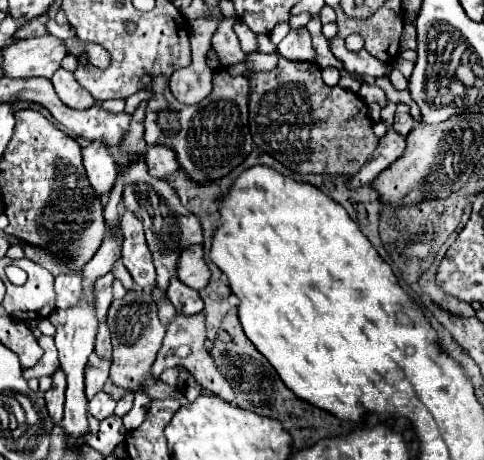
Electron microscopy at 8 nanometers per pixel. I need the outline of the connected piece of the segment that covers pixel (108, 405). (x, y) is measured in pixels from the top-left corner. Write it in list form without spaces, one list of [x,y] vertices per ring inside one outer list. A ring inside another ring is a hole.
[[[104,391],[96,393],[96,397],[90,401],[90,415],[98,421],[104,421],[106,417],[114,415],[114,407],[116,407],[116,401],[112,397],[108,397]]]

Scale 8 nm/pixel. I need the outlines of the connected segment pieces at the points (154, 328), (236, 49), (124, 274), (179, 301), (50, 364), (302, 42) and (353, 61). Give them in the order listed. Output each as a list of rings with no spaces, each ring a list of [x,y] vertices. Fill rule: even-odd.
[[[134,293],[132,297],[128,297],[128,301],[124,301],[124,305],[118,309],[114,305],[108,315],[108,327],[112,331],[112,345],[114,345],[110,381],[132,393],[143,389],[150,399],[178,399],[184,405],[186,397],[182,395],[182,391],[178,391],[176,387],[171,387],[160,379],[156,380],[150,373],[150,367],[156,359],[158,349],[162,347],[162,339],[166,333],[166,327],[158,319],[156,303],[150,299],[148,293]]]
[[[225,18],[212,37],[212,49],[216,51],[222,67],[246,63],[246,53],[240,49],[238,37],[233,29],[234,22],[234,19]]]
[[[118,261],[116,265],[114,265],[114,275],[116,275],[116,279],[124,285],[124,289],[126,291],[132,291],[134,289],[134,281],[132,281],[132,277],[130,277],[130,273],[128,273],[128,269],[122,265],[122,261]]]
[[[172,279],[170,287],[168,287],[168,299],[176,307],[176,311],[184,313],[184,315],[194,315],[204,309],[204,301],[202,301],[200,293],[190,289],[188,285],[184,285],[180,279]]]
[[[42,335],[38,339],[40,347],[44,349],[44,355],[42,359],[28,371],[24,371],[24,377],[30,379],[30,377],[42,377],[42,375],[52,375],[56,371],[56,367],[60,367],[58,363],[58,355],[56,355],[56,345],[54,345],[54,337],[46,337]]]
[[[284,39],[278,45],[278,53],[284,55],[284,59],[294,59],[294,61],[312,61],[314,59],[310,39]]]
[[[330,41],[330,51],[334,53],[334,57],[338,61],[342,61],[344,69],[348,73],[362,73],[362,75],[374,75],[374,77],[384,77],[384,73],[388,69],[392,69],[390,63],[380,63],[378,59],[374,59],[372,55],[368,55],[366,51],[348,51],[344,41]]]

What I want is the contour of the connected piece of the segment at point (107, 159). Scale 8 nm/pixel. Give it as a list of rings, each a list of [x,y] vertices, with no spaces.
[[[92,141],[88,147],[82,149],[84,155],[84,167],[88,173],[88,181],[94,187],[98,195],[106,193],[112,189],[116,177],[118,177],[118,167],[106,149],[104,141]]]

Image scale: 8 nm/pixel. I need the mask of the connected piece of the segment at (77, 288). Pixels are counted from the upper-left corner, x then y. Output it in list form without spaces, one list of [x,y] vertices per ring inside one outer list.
[[[58,275],[54,281],[54,291],[56,291],[56,307],[58,309],[68,309],[76,305],[76,299],[80,299],[82,283],[80,275]]]

